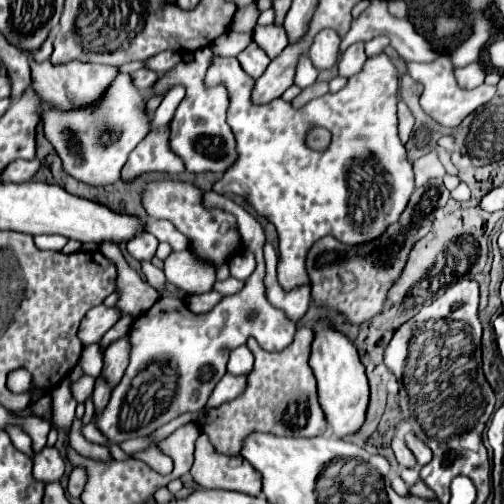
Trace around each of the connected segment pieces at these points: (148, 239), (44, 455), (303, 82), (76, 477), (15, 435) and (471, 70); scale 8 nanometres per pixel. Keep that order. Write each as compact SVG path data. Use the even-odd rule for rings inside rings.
M144 233L126 245L128 253L138 261L150 261L156 255L156 247L158 247L158 243L152 233Z
M44 447L40 455L34 455L34 479L36 481L58 481L64 473L64 459L56 447Z
M302 55L298 65L296 65L296 75L294 75L294 85L298 85L300 89L310 87L318 77L318 69L312 65L312 61L308 59L308 55Z
M76 467L76 469L70 473L70 479L68 479L68 493L70 493L72 497L80 497L82 487L84 487L84 469L82 469L82 467Z
M8 425L8 427L4 427L4 429L6 429L6 433L10 435L12 443L14 443L22 453L26 453L28 457L32 457L32 449L30 449L30 435L28 435L26 431L22 431L22 429L18 429L18 427L14 427L14 425Z
M470 63L470 65L462 67L462 69L456 69L454 75L456 75L458 85L464 87L464 89L474 89L474 87L482 85L484 77L486 77L486 73L480 67L480 63Z

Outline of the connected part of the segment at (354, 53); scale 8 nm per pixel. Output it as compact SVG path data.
M354 43L338 59L338 73L342 77L352 77L352 75L356 75L362 69L364 61L366 61L364 43Z

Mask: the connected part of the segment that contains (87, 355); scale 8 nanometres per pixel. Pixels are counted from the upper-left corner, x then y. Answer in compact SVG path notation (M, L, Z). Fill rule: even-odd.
M94 343L94 345L84 347L84 351L82 351L82 357L80 357L80 363L78 363L78 365L82 367L82 371L84 371L86 375L98 377L98 375L100 375L100 371L102 371L102 365L104 365L100 345L98 345L98 343Z

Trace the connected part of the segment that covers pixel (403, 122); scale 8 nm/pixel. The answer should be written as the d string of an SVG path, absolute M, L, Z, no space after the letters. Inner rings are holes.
M404 101L398 103L398 119L400 119L400 129L398 129L400 131L400 139L408 141L410 131L414 127L414 115L412 115L412 111L408 109L408 105Z

